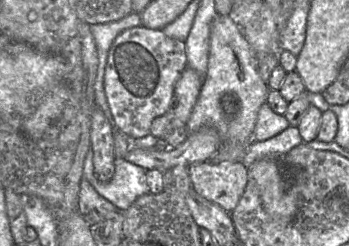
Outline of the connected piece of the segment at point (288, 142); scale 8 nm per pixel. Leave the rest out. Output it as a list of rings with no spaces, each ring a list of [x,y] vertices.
[[[290,125],[281,133],[265,141],[252,139],[247,145],[246,153],[241,162],[248,168],[255,161],[263,158],[278,158],[281,160],[284,154],[302,142],[298,128]]]

